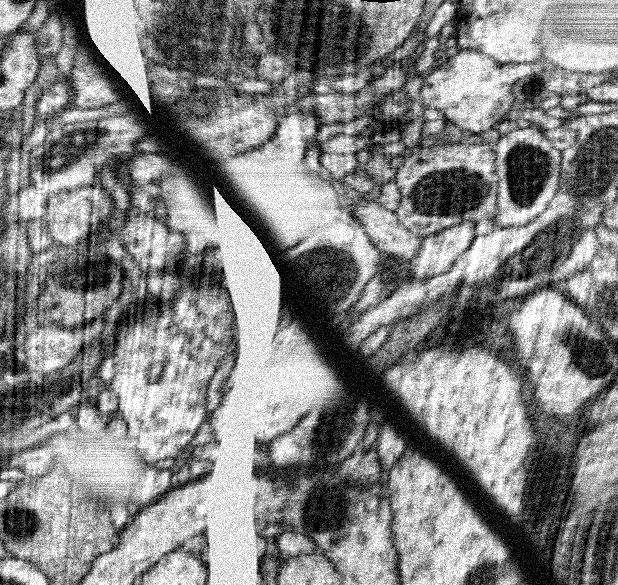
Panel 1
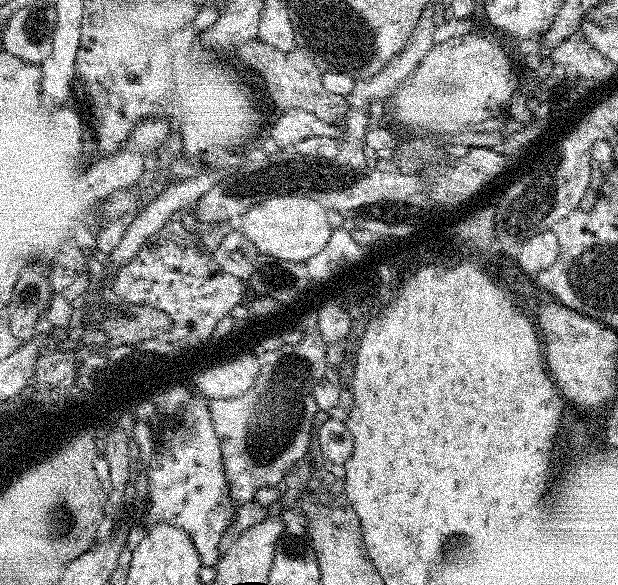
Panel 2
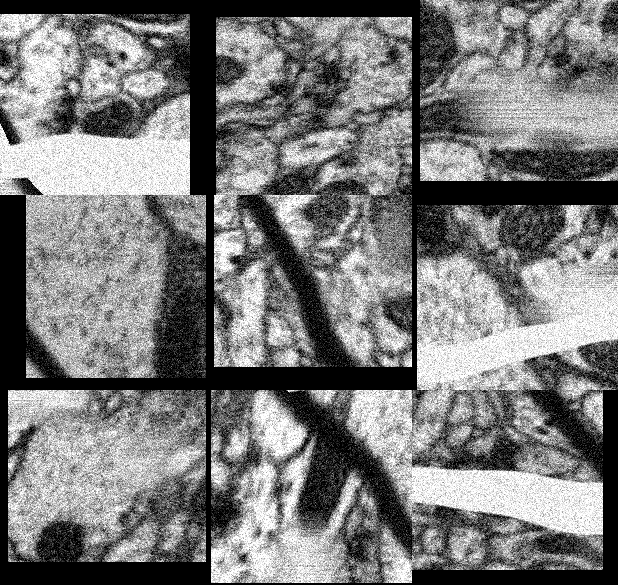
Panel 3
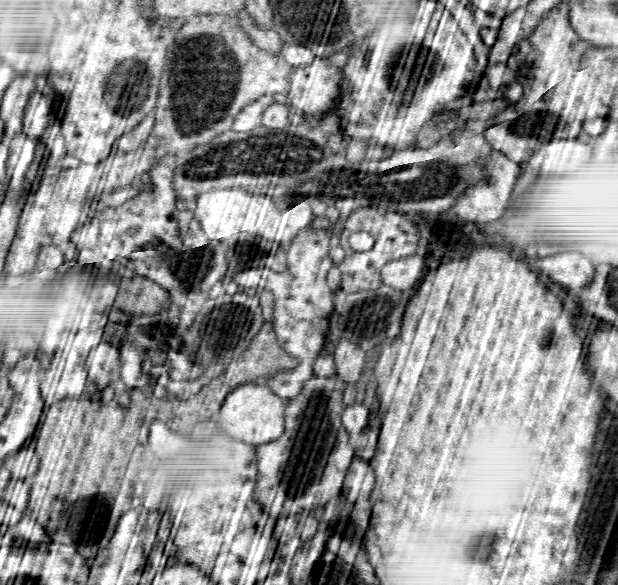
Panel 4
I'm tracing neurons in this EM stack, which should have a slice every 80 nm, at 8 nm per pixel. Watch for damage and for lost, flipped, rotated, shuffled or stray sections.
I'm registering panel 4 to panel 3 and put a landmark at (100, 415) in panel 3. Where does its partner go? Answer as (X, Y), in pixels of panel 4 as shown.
(99, 414)

